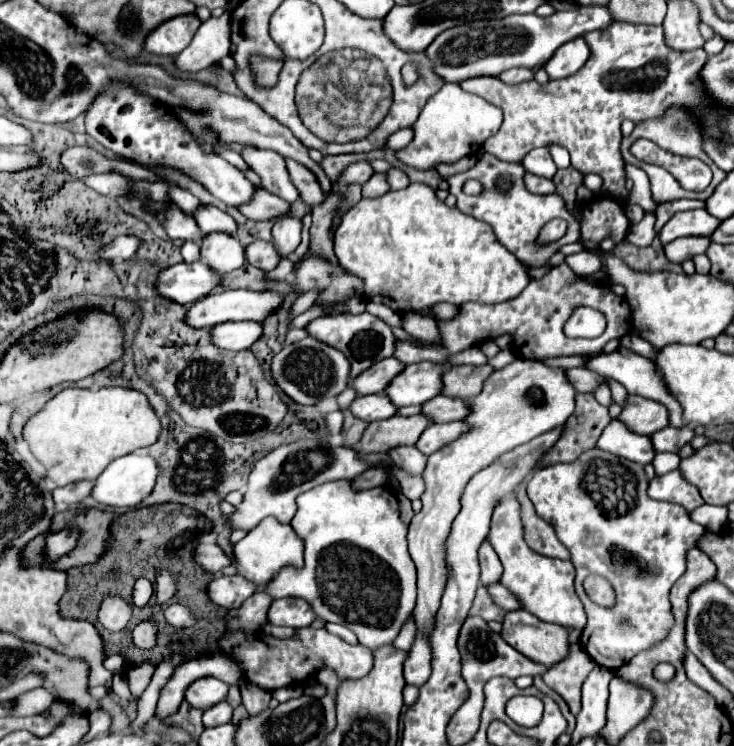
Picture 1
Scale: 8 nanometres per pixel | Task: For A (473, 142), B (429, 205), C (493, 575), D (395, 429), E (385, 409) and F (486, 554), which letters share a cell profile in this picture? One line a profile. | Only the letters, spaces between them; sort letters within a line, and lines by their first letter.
A
B
C F
D
E

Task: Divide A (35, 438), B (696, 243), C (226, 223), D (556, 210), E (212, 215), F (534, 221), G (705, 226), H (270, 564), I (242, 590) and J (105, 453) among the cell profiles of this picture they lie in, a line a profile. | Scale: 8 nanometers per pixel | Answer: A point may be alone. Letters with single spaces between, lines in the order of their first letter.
A J
B
C E
D F
G
H
I

